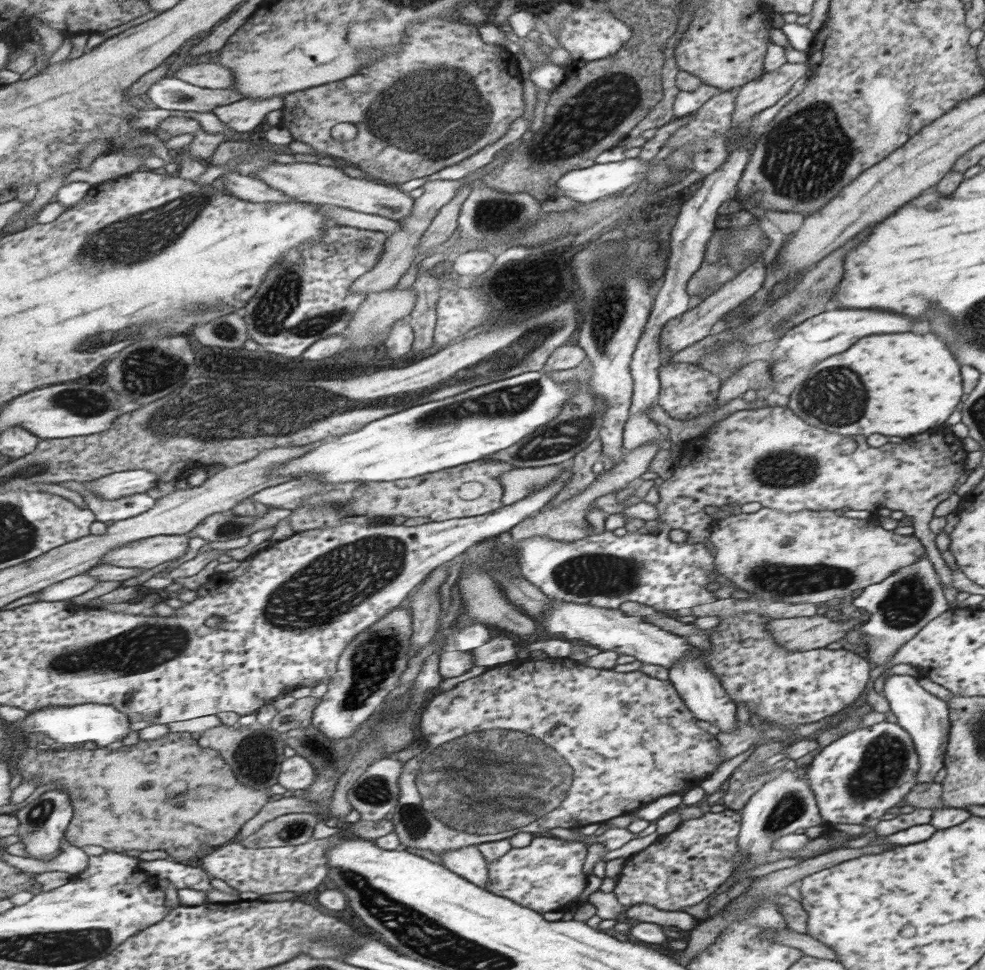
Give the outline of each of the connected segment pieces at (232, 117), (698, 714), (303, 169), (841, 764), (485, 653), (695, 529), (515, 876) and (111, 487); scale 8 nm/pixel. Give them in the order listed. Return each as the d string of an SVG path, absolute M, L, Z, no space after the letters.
M244 98L234 104L218 107L214 113L234 131L252 132L267 120L270 112L286 108L285 98Z
M700 655L688 656L680 660L674 669L669 670L669 681L687 703L688 710L700 721L706 721L720 727L721 732L734 730L736 726L736 705L723 687L718 676L707 668L705 660Z
M276 163L267 166L267 169L259 174L259 178L295 200L305 203L344 206L356 212L377 214L395 221L410 217L415 206L415 199L410 194L392 188L391 184L378 184L366 179L353 178L338 167L324 166L318 163Z
M882 721L870 727L850 731L824 747L807 766L805 777L826 823L862 824L868 818L880 818L907 798L907 794L919 783L919 768L919 753L915 749L911 734L898 723Z
M497 635L491 637L486 644L472 650L473 664L476 664L477 671L497 667L498 665L516 661L516 651L517 647L514 646L512 639Z
M766 407L754 410L738 410L726 419L720 420L711 433L694 438L684 446L673 464L674 474L658 487L658 520L665 522L672 529L688 533L686 543L706 543L711 537L715 520L706 513L706 506L726 506L738 502L740 506L750 502L759 503L761 507L773 508L784 512L799 513L801 510L835 511L842 508L850 510L902 510L910 516L914 524L913 536L922 546L926 546L928 559L944 586L953 586L953 571L947 566L940 550L936 546L936 534L930 531L935 509L952 494L956 480L962 476L962 452L956 452L956 438L950 430L946 432L928 432L920 436L906 438L900 444L886 444L882 448L866 446L864 436L856 436L856 450L852 454L838 452L838 446L844 436L818 430L804 422L788 407Z
M534 836L528 846L512 847L506 854L488 863L486 891L530 907L540 915L565 912L568 916L578 908L574 901L586 890L586 874L582 872L586 846L577 841L558 840L554 836Z
M148 470L123 471L87 482L85 487L97 492L98 496L106 500L118 500L148 492L150 488L157 488L162 475Z

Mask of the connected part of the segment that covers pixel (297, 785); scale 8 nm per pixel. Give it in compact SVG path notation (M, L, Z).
M305 756L286 758L279 783L290 790L310 790L317 781L317 769Z

